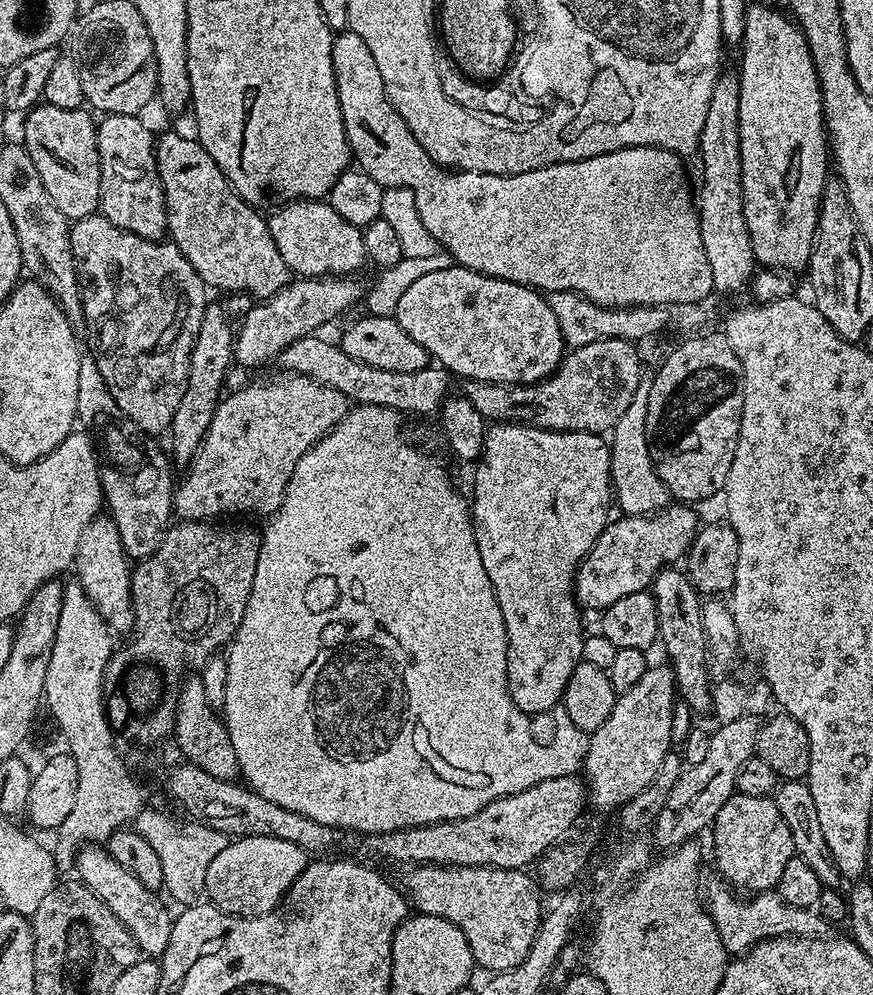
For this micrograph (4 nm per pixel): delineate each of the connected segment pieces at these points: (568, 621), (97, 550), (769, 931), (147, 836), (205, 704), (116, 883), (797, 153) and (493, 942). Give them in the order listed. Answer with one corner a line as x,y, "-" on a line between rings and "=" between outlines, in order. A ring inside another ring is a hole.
496,422
489,427
482,454
474,464
472,529
508,635
508,693
514,706
529,714
552,712
563,701
571,675
581,663
586,632
580,629
582,609
574,595
576,569
610,523
608,507
613,507
614,497
609,445
600,434
551,432
528,424
=
107,515
97,516
84,528
76,551
75,572
75,579
111,631
131,633
136,622
136,613
132,611
132,568
122,538
118,538
118,530
=
713,878
709,884
707,881
706,907
718,930
718,938
722,938
722,946
726,946
729,954
743,954
758,942
773,940
775,936
819,936
826,928
824,920
813,909
790,906
774,890
745,898
719,878
=
146,806
132,821
132,827
146,842
150,842
154,850
158,850
158,858
164,860
163,891
169,892
180,906
191,906
205,895
206,870
210,870
210,862
214,862
216,855
226,848
230,838
213,827
193,820
185,821
=
189,675
180,685
180,697
176,703
175,740
187,763
206,770
206,774
212,774
214,778
233,781
237,779
240,763
230,742
228,725
218,715
217,709
212,708
210,702
206,700
203,682
199,675
=
104,846
81,847
76,854
74,872
80,875
77,876
79,883
85,884
92,895
100,897
117,916
123,919
128,926
128,931
142,945
145,957
156,958
161,955
162,948
159,943
156,945
156,940
167,942
172,925
169,923
170,916
164,913
164,908
156,897
159,895
153,889
142,886
142,882
138,882
138,878
130,874
130,870
126,870
119,864
-
160,924
164,925
160,928
=
749,3
744,17
746,30
740,56
740,93
738,94
738,134
740,135
740,157
742,158
742,214
746,214
746,230
750,234
750,246
757,265
768,270
779,270
789,274
807,269
808,259
812,256
812,246
816,243
816,223
820,217
820,200
824,197
824,185
830,179
830,141
824,127
824,103
820,93
820,79
810,54
810,46
787,12
768,4
=
418,864
409,867
405,872
408,873
404,876
402,891
409,905
417,913
446,918
450,922
454,922
454,926
458,926
458,930
462,930
462,934
466,934
466,942
470,942
470,954
477,969
485,968
485,973
488,974
505,972
511,968
516,968
526,958
526,954
530,954
530,946
534,946
534,938
538,934
538,926
540,925
540,917
542,915
542,903
540,904
542,888
534,879
533,873
531,876
531,871
523,868
487,868
486,866
462,866
461,864

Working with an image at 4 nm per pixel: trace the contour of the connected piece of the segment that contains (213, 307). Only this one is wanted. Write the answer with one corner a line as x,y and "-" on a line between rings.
212,302
205,308
198,334
193,339
188,385
170,421
170,435
172,434
170,456
177,465
191,464
196,451
202,446
206,438
206,430
210,430
210,422
214,422
216,408
225,391
224,379
227,378
231,368
234,368
234,324
228,313
224,311
223,303

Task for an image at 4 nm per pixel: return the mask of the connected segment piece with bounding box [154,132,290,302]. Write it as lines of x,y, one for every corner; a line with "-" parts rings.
164,132
159,133
158,139
155,141
156,149
156,165
158,166
158,174
162,182
162,190
164,191
164,204
168,208
168,231
171,243
178,246
178,250
182,250
182,254
186,258
186,262
190,262
190,266
194,266
194,270
201,278
204,279
205,285
209,289
221,288
224,294
243,294
252,297
253,301
259,302
270,299
274,294
278,294
290,282
290,273
286,262
282,262
282,254
278,254
278,246
274,246
274,238
270,238
270,230
268,229
268,221
262,215
259,216
257,209
251,204
247,204
237,192
233,192
228,179
224,177
224,171
214,162
214,158
210,158
210,154
203,146
199,139
193,138
191,135
183,136
180,132

